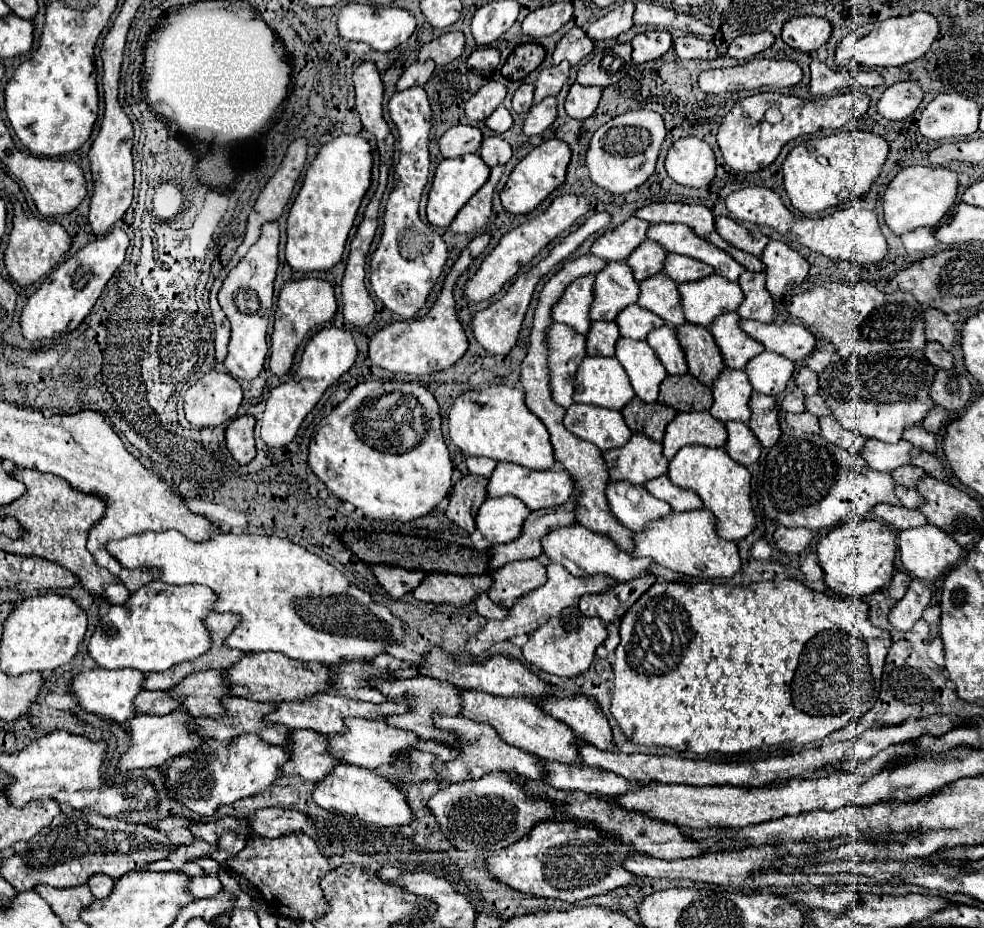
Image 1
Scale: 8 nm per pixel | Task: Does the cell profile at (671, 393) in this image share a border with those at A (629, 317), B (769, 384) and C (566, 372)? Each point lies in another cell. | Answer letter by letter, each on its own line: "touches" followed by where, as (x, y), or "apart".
A: apart
B: apart
C: apart

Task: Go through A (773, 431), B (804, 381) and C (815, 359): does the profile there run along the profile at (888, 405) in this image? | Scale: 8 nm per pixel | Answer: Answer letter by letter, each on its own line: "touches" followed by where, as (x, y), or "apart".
A: apart
B: touches (818, 383)
C: touches (826, 365)

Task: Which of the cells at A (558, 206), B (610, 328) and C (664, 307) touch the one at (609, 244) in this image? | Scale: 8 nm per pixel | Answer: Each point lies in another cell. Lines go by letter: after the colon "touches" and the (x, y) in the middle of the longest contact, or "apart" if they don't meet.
A: apart
B: apart
C: apart

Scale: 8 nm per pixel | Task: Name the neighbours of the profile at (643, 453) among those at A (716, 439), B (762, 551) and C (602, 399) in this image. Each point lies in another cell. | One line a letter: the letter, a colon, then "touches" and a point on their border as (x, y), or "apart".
A: touches (663, 453)
B: apart
C: apart

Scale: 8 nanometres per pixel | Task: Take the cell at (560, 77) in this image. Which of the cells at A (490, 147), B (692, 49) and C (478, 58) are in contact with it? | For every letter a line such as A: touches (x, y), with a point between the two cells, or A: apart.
A: apart
B: apart
C: apart

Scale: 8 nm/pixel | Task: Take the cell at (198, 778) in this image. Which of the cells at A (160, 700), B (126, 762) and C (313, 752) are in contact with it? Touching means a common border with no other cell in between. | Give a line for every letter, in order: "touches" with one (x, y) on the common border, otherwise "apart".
A: apart
B: touches (182, 754)
C: touches (284, 762)

